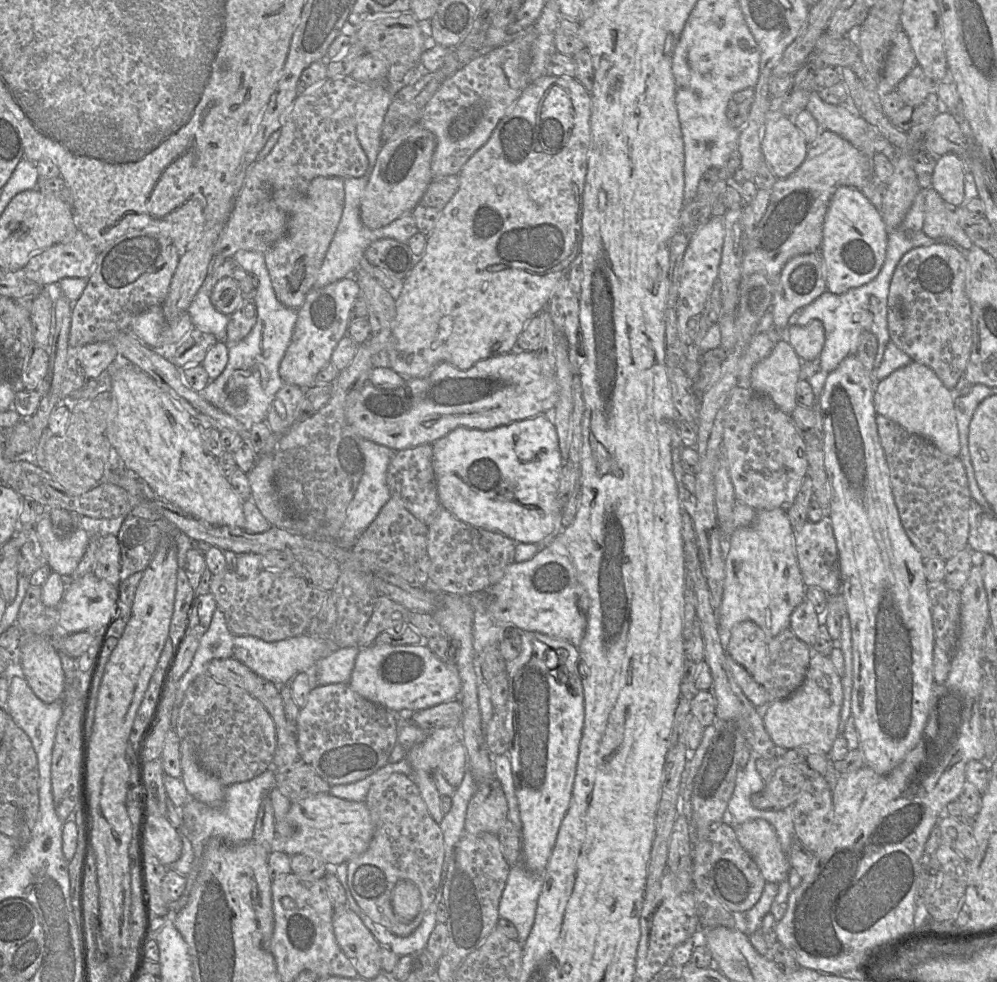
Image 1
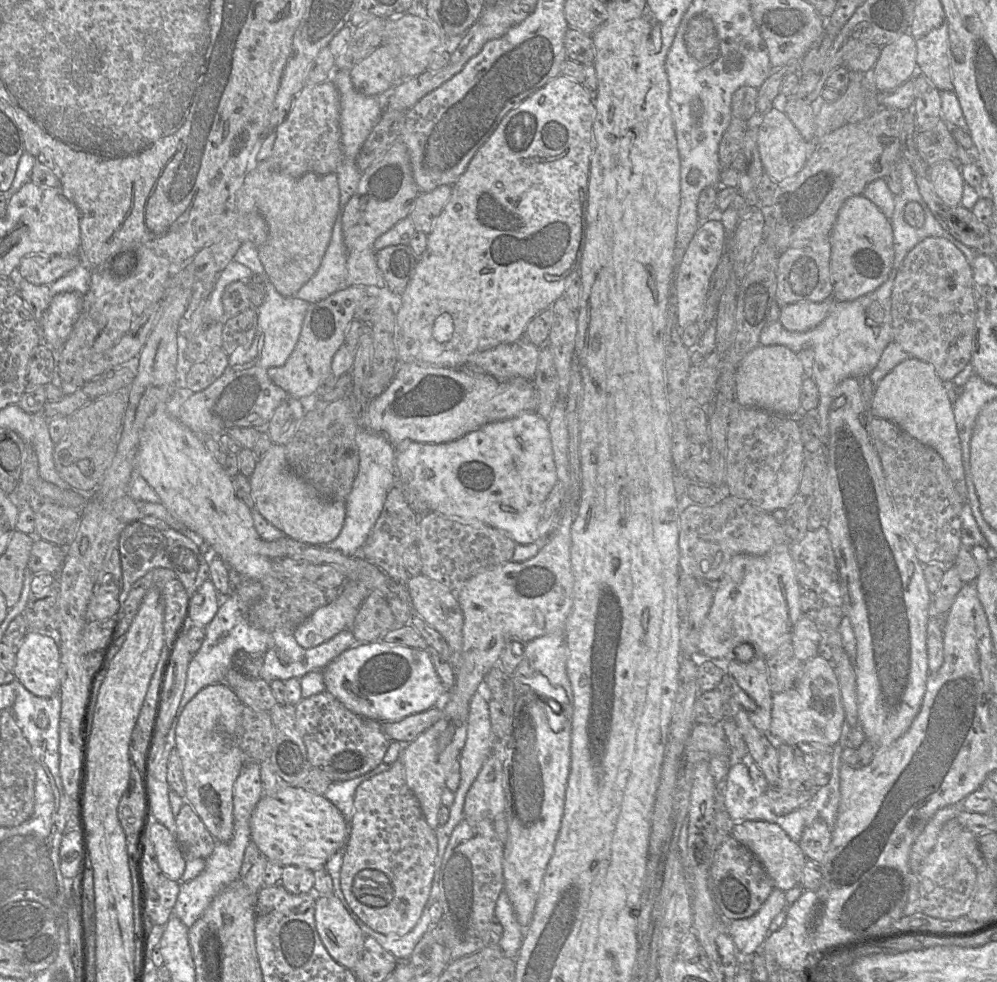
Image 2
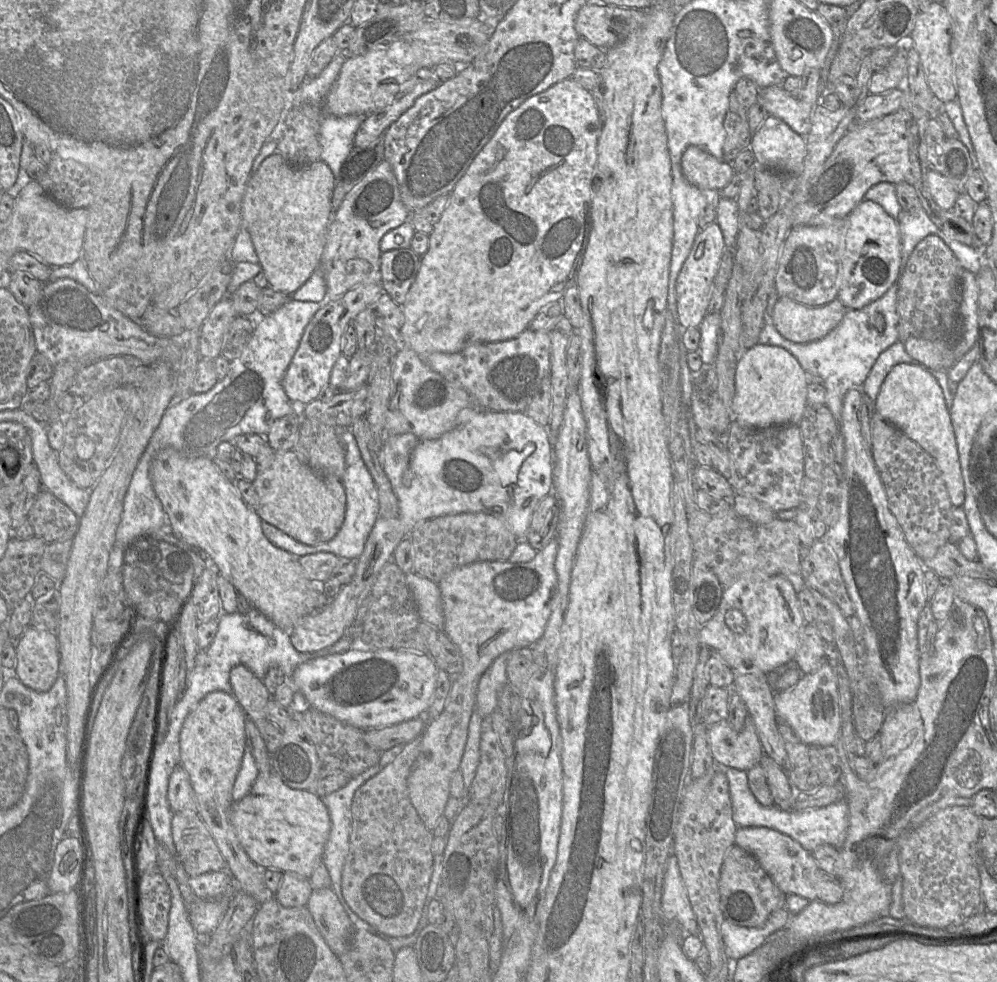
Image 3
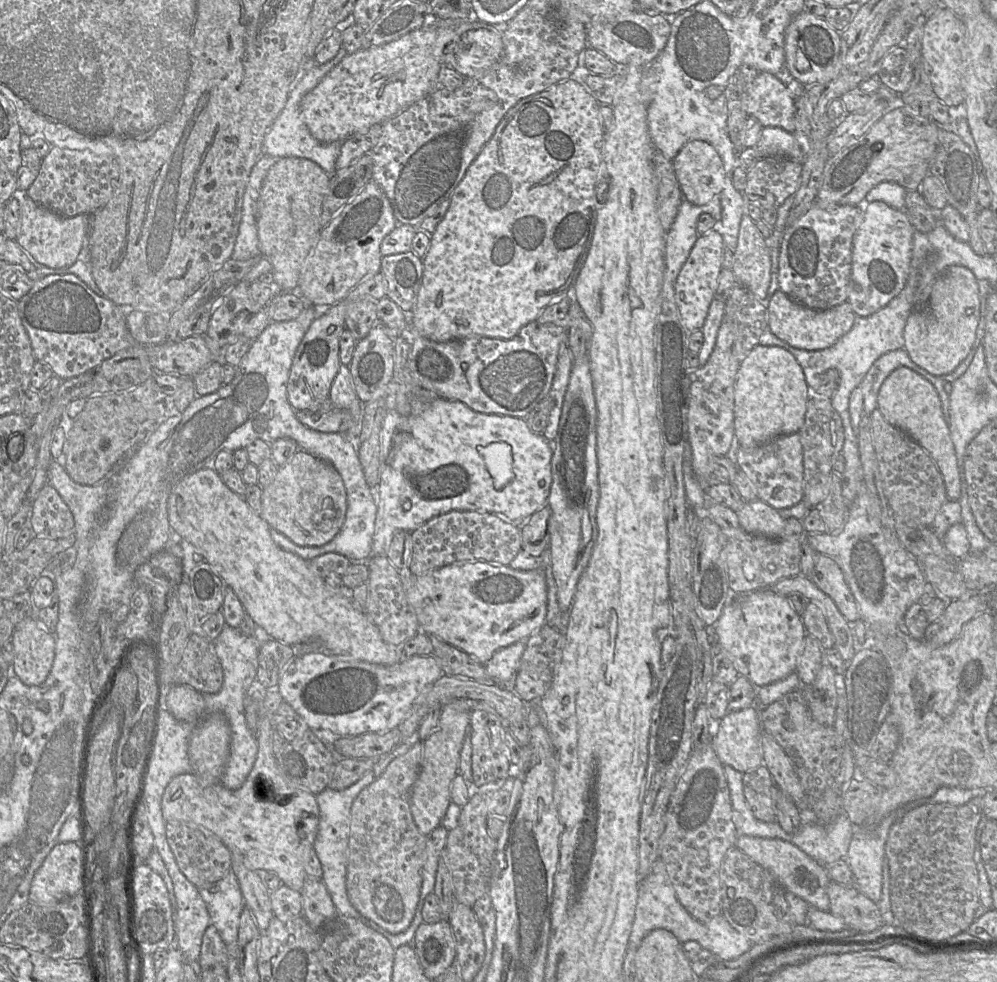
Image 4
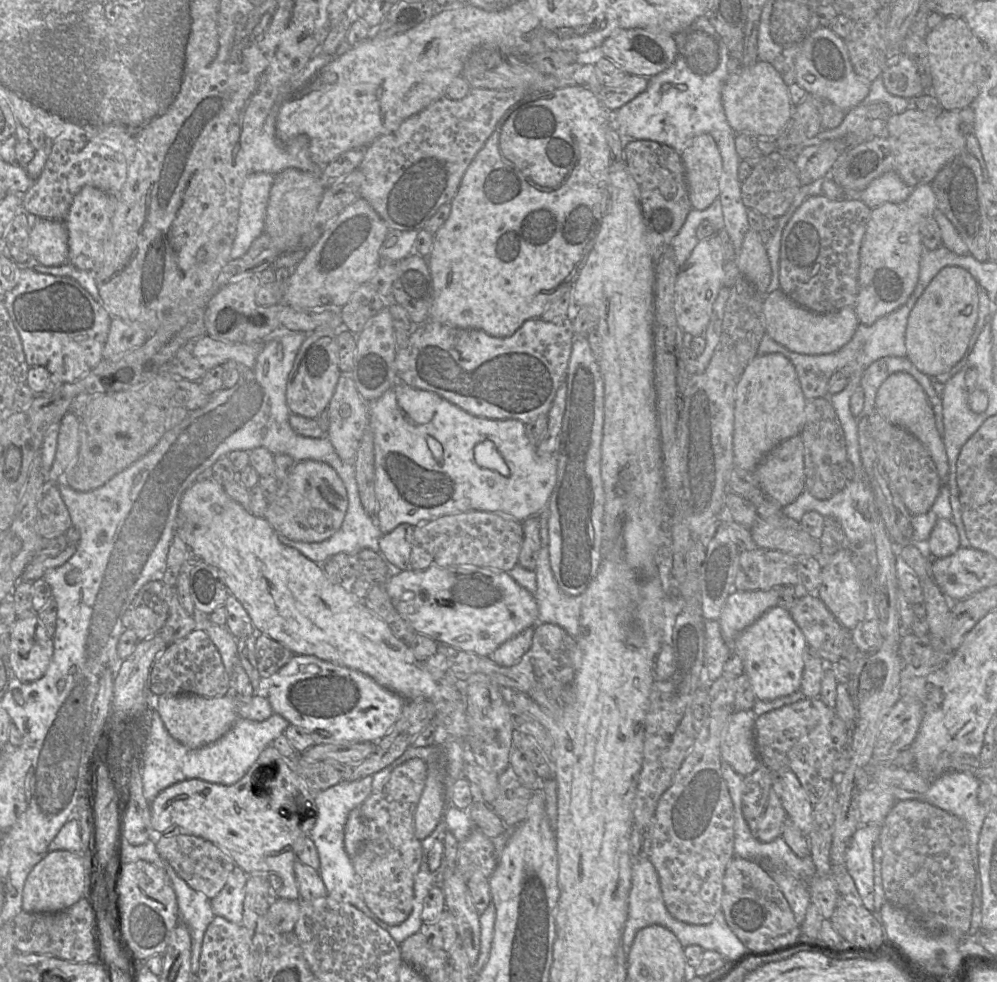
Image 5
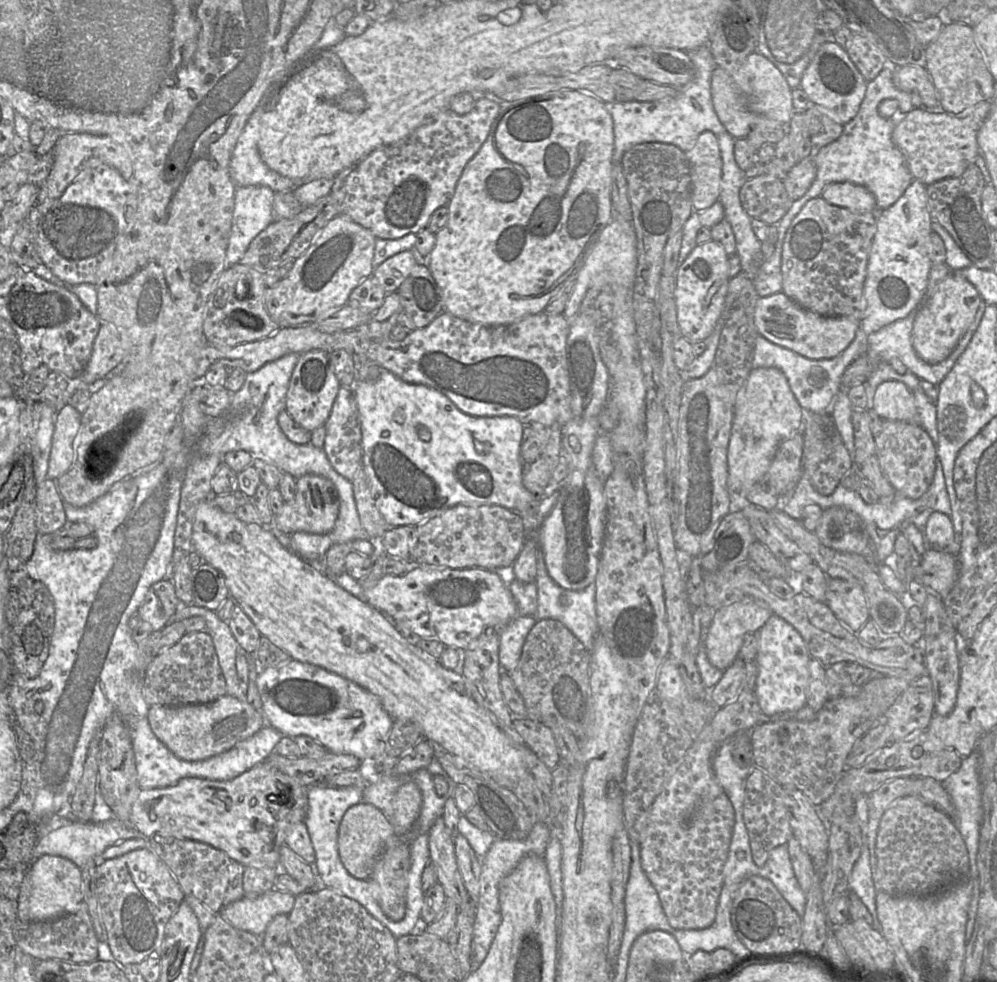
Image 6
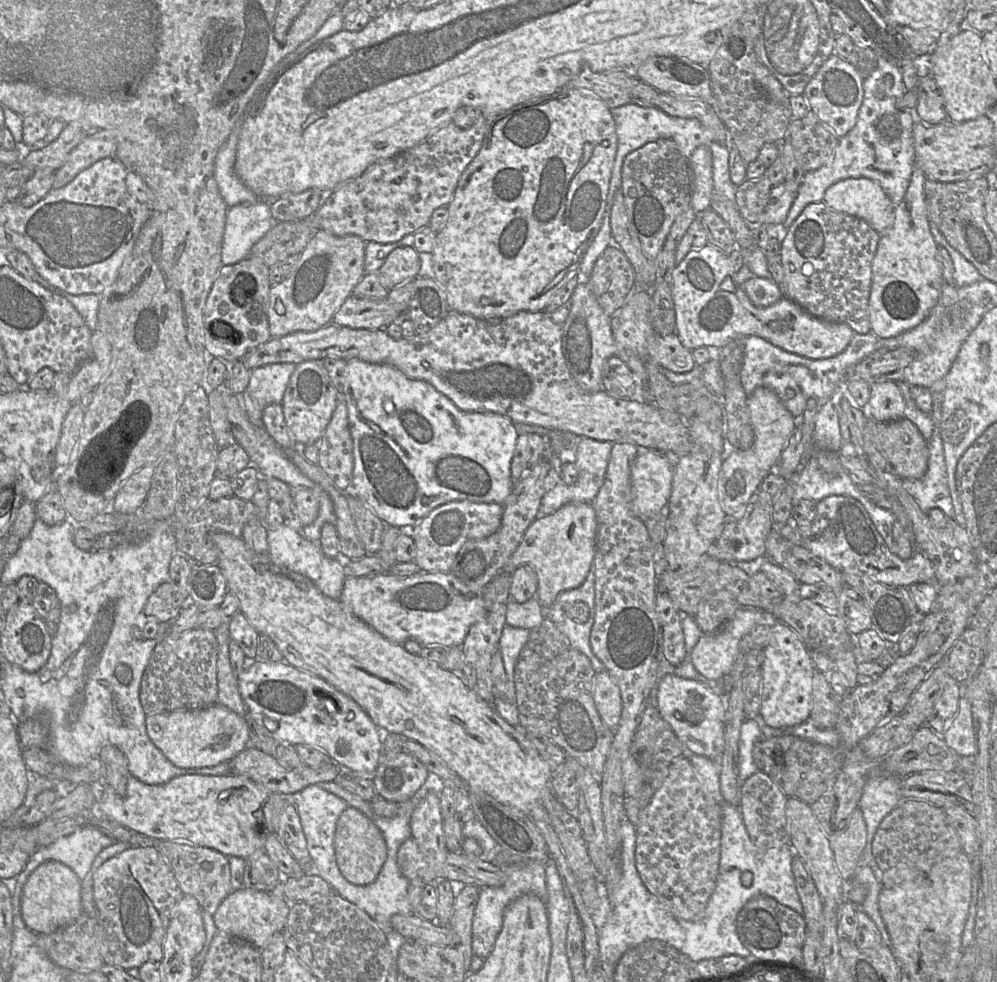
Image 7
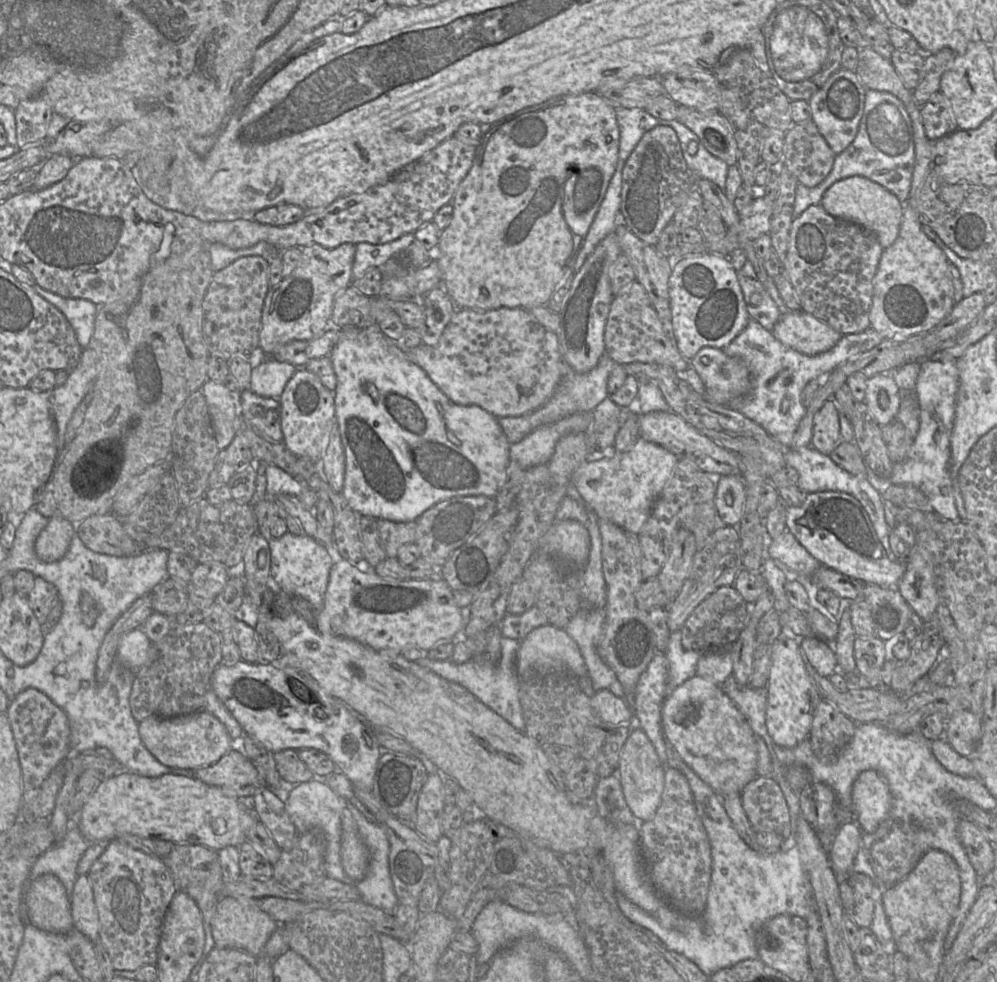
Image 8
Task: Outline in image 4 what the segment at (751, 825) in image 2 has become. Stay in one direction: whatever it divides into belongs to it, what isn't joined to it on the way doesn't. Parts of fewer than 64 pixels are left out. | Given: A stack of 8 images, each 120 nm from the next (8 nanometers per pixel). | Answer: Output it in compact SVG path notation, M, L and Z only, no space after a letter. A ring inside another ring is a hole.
M738 836L735 847L768 870L785 891L802 898L813 909L830 911L828 887L831 879L825 866L813 860L796 845L777 838Z

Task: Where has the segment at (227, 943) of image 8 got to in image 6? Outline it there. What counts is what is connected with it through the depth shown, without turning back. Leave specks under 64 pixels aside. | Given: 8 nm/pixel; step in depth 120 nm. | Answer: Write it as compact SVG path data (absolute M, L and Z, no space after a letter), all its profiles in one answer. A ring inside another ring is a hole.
M273 888L257 897L244 896L223 906L216 914L235 928L260 936L276 915L288 915L292 911L295 898Z

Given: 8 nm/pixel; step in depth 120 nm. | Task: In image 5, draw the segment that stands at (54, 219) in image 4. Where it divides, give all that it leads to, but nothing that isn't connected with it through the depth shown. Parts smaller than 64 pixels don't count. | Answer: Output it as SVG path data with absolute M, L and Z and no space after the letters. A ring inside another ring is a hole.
M37 218L29 230L29 252L44 266L68 262L68 231L61 220Z

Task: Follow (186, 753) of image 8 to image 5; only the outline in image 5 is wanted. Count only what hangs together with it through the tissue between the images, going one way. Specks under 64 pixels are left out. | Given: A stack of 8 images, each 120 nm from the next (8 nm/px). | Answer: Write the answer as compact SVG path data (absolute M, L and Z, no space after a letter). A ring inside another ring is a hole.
M228 691L222 697L203 697L196 694L161 695L156 699L156 711L169 734L190 749L198 749L217 741L230 730L239 717L261 722L274 714L267 697L254 695L249 702L241 702L235 691Z

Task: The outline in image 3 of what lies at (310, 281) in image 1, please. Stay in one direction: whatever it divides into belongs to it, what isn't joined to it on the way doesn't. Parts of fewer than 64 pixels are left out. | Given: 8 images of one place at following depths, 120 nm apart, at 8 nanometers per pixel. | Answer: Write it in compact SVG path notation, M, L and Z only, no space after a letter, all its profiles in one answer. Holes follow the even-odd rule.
M278 152L265 158L257 171L250 175L242 201L242 225L249 232L262 271L269 286L275 291L292 295L320 266L329 227L334 185L335 177L323 161L294 167Z

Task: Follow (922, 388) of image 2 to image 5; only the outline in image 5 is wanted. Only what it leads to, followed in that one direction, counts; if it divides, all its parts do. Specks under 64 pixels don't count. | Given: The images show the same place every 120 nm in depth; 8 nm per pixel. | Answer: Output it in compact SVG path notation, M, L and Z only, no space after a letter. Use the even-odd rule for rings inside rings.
M906 372L891 374L876 393L875 409L886 421L906 429L925 446L936 466L941 483L946 483L949 466L943 438L937 431L932 407L918 382Z

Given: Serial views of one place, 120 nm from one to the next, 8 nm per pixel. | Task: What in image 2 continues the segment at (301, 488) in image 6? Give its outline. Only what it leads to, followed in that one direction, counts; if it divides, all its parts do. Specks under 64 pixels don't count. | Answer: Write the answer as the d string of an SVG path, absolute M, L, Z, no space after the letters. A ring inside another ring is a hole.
M272 442L263 458L257 461L249 481L256 509L287 537L322 546L339 536L346 517L346 501L326 498L295 475L288 466L284 445Z

